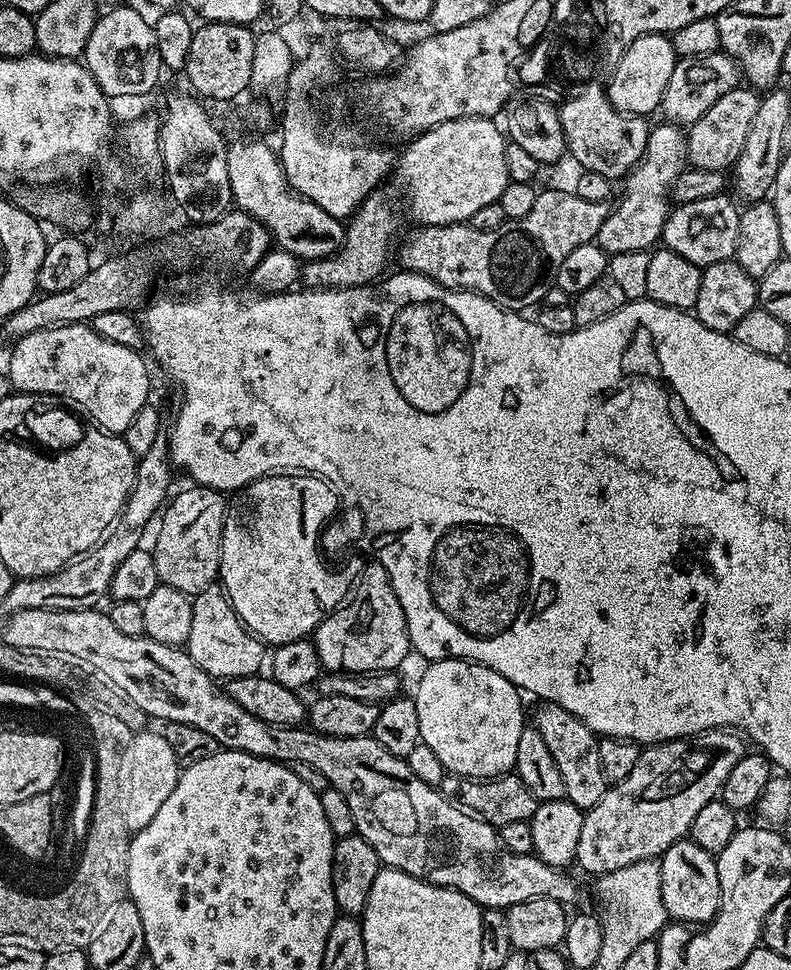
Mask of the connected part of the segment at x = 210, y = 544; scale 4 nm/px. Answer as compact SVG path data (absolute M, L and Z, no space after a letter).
M188 486L185 492L175 496L176 493L167 501L159 517L156 545L151 545L150 551L161 584L174 586L174 590L182 590L187 596L193 597L217 583L220 574L220 543L226 496L212 488L199 486Z

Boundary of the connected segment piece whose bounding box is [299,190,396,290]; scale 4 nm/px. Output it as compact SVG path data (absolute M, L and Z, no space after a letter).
M383 191L370 193L360 207L352 213L344 230L340 249L320 260L305 260L300 266L299 283L308 290L338 290L339 288L363 288L379 281L385 275L388 255L393 255L392 235L396 232L396 216L388 209Z

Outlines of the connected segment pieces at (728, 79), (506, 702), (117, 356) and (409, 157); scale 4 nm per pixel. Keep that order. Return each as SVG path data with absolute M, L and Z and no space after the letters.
M723 50L705 56L682 56L674 66L674 74L670 74L670 83L666 86L666 94L662 94L659 111L664 112L663 119L677 126L690 126L722 98L722 94L730 94L730 90L741 87L742 73L740 65Z
M434 660L427 667L414 693L420 743L430 746L454 776L490 780L511 773L518 758L518 738L526 727L520 689L502 674L470 660Z
M91 323L63 324L46 330L34 330L34 334L19 337L13 344L16 345L8 356L6 371L17 393L59 396L75 405L92 423L106 432L124 433L130 422L134 422L134 414L138 414L138 410L149 403L148 391L152 388L148 381L149 361L144 361L137 349L118 346L118 342L102 338L102 334L92 329Z
M463 116L450 122L442 122L429 132L407 141L404 153L398 156L398 172L404 183L404 196L408 199L408 208L412 216L421 225L429 224L463 224L471 221L482 206L490 206L499 201L502 190L510 182L506 162L506 136L496 125L495 119L487 116Z

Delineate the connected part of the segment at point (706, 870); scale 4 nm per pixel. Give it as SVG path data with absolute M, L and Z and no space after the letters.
M691 838L674 842L674 846L666 849L663 856L659 857L662 870L662 902L666 902L666 910L673 921L681 920L684 924L703 926L709 920L715 920L720 909L720 887L718 886L718 866L713 853L702 850Z

